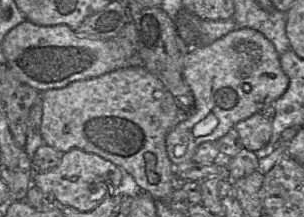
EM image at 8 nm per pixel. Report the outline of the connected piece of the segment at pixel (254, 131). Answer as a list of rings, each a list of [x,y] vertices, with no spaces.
[[[259,112],[235,125],[245,149],[256,152],[266,147],[272,136],[271,121]]]

